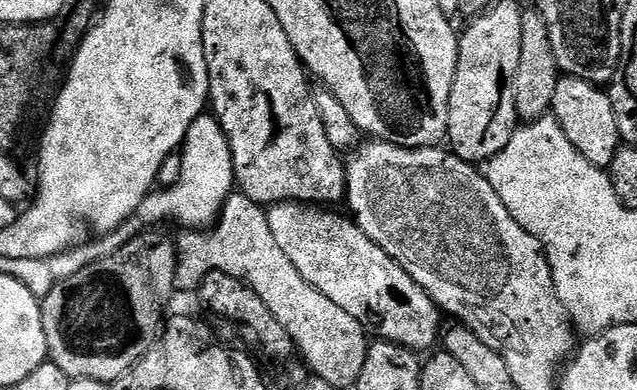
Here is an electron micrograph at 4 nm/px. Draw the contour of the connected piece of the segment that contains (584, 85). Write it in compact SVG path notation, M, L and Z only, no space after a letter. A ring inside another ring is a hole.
M562 77L556 85L556 95L552 98L551 105L554 118L579 153L592 161L592 165L609 168L612 157L616 157L620 146L616 113L612 109L609 94L597 83Z

